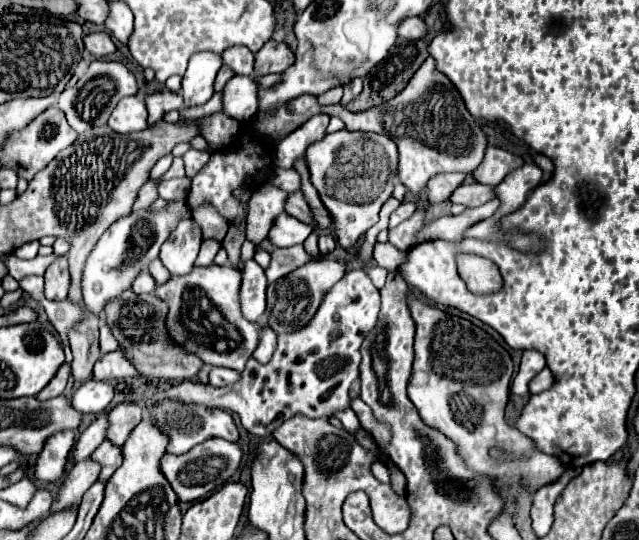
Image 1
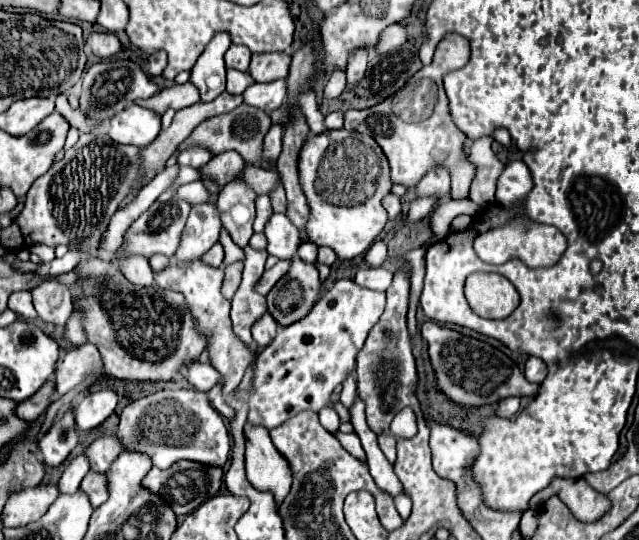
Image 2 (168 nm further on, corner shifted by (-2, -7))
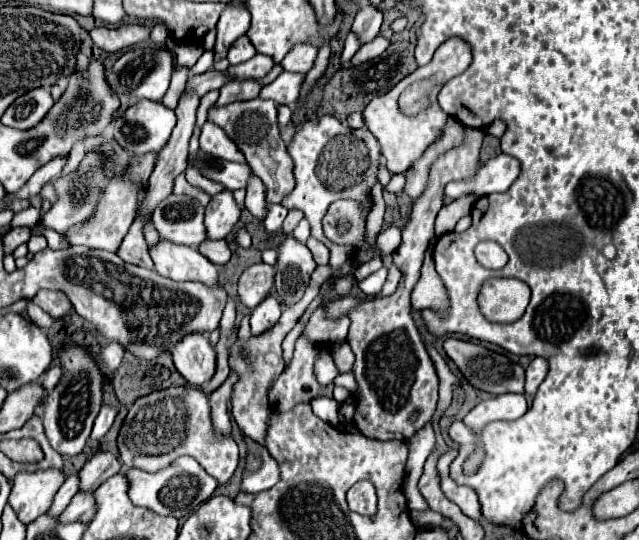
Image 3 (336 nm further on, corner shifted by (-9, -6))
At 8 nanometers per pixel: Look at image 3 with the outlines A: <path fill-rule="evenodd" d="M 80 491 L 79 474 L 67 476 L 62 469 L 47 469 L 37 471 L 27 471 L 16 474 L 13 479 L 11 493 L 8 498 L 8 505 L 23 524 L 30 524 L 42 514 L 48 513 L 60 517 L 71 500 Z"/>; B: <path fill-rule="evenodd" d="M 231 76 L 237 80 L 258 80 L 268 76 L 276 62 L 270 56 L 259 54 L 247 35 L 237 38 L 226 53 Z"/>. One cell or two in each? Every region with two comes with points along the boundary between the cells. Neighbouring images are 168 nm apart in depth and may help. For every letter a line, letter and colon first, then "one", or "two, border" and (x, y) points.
A: two, border (66, 477), (54, 494), (48, 512)
B: two, border (257, 53), (247, 61), (230, 65)

